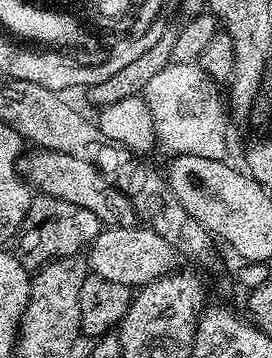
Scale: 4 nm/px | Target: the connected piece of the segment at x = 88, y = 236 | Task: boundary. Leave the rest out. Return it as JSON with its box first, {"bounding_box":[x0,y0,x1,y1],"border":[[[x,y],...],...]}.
{"bounding_box":[16,193,103,269],"border":[[[38,193],[31,198],[24,221],[18,226],[16,254],[27,269],[39,269],[54,259],[66,259],[69,255],[77,255],[89,248],[103,229],[102,220],[92,213],[92,209]]]}

